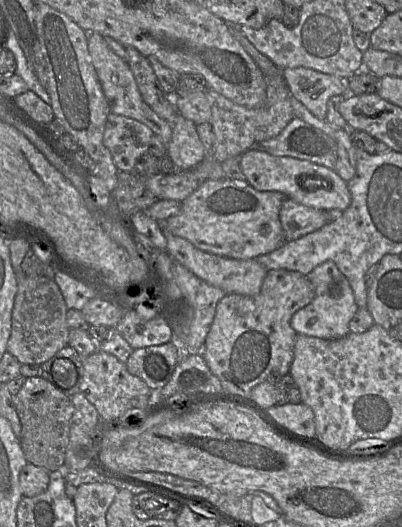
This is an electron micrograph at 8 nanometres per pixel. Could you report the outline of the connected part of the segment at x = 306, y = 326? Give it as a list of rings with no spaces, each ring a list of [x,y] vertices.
[[[333,261],[318,265],[306,276],[314,287],[315,296],[307,306],[294,313],[290,321],[291,327],[298,334],[322,339],[339,339],[350,333],[349,322],[359,307],[346,276]]]

